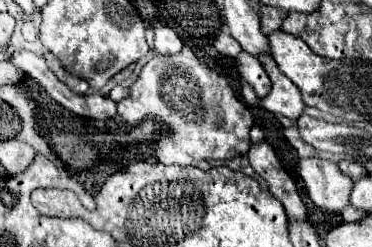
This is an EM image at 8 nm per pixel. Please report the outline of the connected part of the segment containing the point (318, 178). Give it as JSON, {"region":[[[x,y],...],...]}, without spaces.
{"region":[[[299,159],[299,175],[305,181],[311,201],[323,211],[341,211],[349,205],[351,179],[341,175],[339,167],[329,159]]]}

